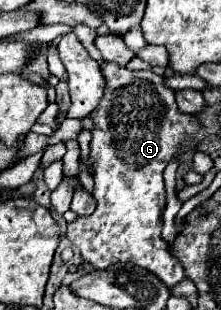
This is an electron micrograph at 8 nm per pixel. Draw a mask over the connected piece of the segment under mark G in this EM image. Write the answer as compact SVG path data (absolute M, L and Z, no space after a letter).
M109 61L101 65L101 71L107 81L105 93L97 109L89 115L95 123L89 163L93 167L97 209L89 217L77 217L69 223L65 237L95 269L131 261L153 271L171 289L185 273L181 263L169 255L169 245L161 237L161 215L167 205L163 171L185 141L197 139L203 125L197 117L179 111L175 91L165 85L161 75L153 71L129 71Z

